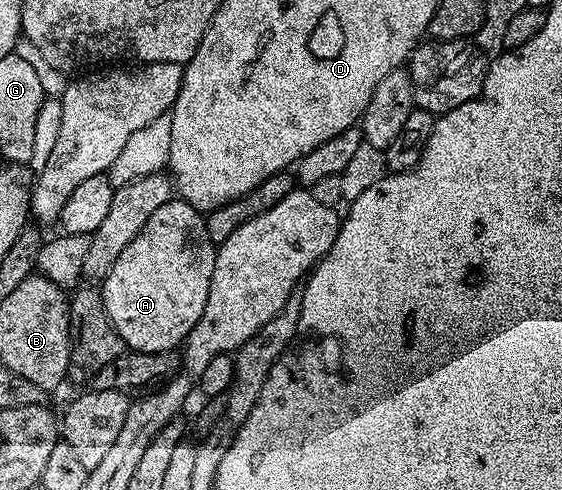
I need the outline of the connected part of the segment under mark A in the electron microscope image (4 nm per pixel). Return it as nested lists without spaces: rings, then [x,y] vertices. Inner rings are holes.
[[[178,196],[145,220],[145,228],[129,240],[101,283],[105,312],[128,351],[166,354],[186,339],[205,312],[216,249],[209,240],[206,217]]]

